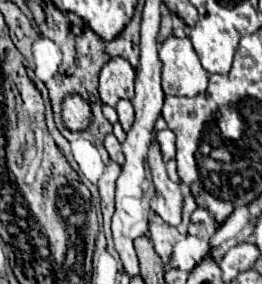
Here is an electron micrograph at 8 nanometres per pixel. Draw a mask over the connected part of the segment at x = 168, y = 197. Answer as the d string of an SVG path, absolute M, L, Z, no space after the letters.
M154 139L148 149L148 165L152 171L154 187L156 187L156 199L152 203L152 209L170 225L180 223L182 215L182 189L178 183L174 183L166 173L166 163L162 161L162 153L158 149L158 141Z

